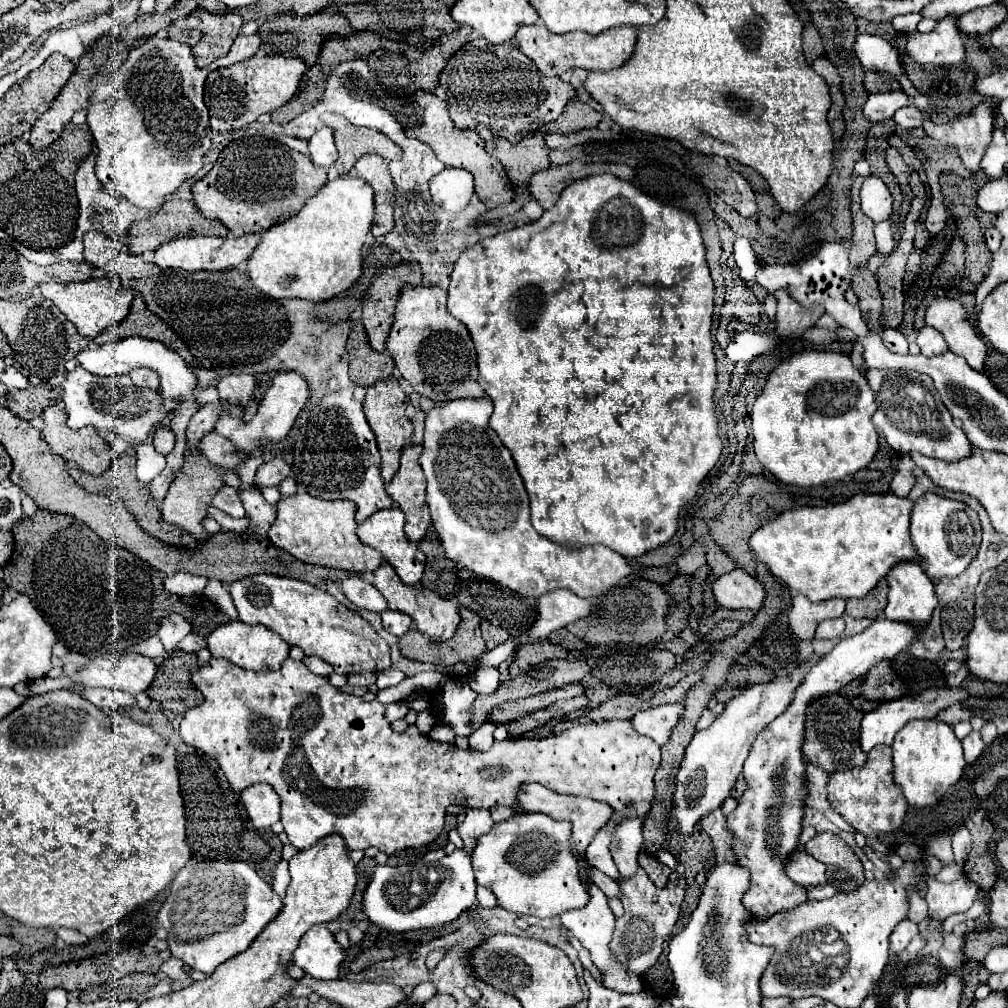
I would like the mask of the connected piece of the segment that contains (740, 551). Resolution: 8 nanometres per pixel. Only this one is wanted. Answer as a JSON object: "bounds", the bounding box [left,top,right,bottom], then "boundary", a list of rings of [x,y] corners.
{"bounds":[708,475,792,571],"boundary":[[[750,475],[740,483],[738,493],[726,503],[726,507],[722,509],[722,513],[714,519],[708,521],[708,529],[712,539],[720,545],[720,549],[732,559],[736,561],[738,567],[750,567],[750,571],[754,571],[756,563],[752,559],[752,551],[748,547],[748,537],[752,535],[752,531],[768,521],[772,521],[776,515],[780,515],[782,511],[792,507],[792,497],[788,493],[784,493],[780,489],[780,485],[766,475]]]}

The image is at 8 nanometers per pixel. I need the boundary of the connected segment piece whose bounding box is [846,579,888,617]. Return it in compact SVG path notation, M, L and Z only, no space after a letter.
M880 579L868 597L848 599L846 601L846 613L850 617L878 617L880 611L886 607L886 593L888 593L886 579Z

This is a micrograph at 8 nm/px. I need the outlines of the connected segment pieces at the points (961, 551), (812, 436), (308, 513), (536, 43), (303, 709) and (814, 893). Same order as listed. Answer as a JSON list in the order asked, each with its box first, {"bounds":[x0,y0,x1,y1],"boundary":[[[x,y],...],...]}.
[{"bounds":[910,493,982,579],"boundary":[[[926,493],[916,501],[912,509],[910,533],[912,543],[916,545],[916,551],[920,555],[920,565],[930,579],[960,575],[976,557],[982,539],[980,519],[974,509],[970,509],[962,501],[944,499],[934,493]]]},{"bounds":[752,349,878,487],"boundary":[[[810,349],[810,351],[800,351],[800,353],[794,353],[792,357],[780,361],[776,365],[776,369],[770,373],[768,381],[766,381],[766,387],[762,391],[762,395],[754,401],[754,407],[752,407],[752,435],[754,435],[754,451],[756,451],[756,457],[758,461],[776,477],[780,479],[782,483],[788,483],[788,485],[800,485],[800,487],[814,487],[814,485],[822,485],[826,481],[840,481],[848,475],[854,475],[856,471],[868,467],[868,463],[874,459],[876,451],[878,451],[878,433],[872,425],[872,415],[876,411],[876,401],[874,401],[874,393],[866,381],[866,377],[852,365],[850,357],[844,355],[844,353],[836,353],[836,351],[816,351],[816,349]]]},{"bounds":[268,495,382,573],"boundary":[[[312,495],[284,497],[278,501],[278,517],[272,523],[268,537],[278,549],[288,551],[304,563],[348,573],[370,573],[382,563],[382,555],[356,537],[354,511],[356,505],[352,505],[352,501],[322,501]]]},{"bounds":[518,25,636,77],"boundary":[[[522,25],[518,29],[518,49],[528,59],[532,59],[546,77],[558,77],[572,67],[582,67],[588,71],[608,71],[620,67],[632,55],[634,45],[636,45],[636,29],[632,27],[606,29],[604,33],[598,35],[588,35],[578,31],[556,35],[550,33],[544,25]]]},{"bounds":[180,657,660,855],"boundary":[[[212,657],[192,675],[192,683],[204,695],[204,701],[186,711],[182,719],[180,735],[184,743],[216,759],[236,793],[252,783],[272,785],[280,795],[280,822],[290,843],[300,851],[332,833],[338,833],[348,849],[378,847],[386,855],[400,849],[418,849],[440,835],[448,805],[476,809],[510,805],[520,811],[516,793],[522,783],[540,783],[556,793],[606,801],[624,819],[646,817],[652,807],[660,745],[650,737],[638,735],[630,721],[612,719],[600,725],[576,725],[544,739],[494,741],[488,751],[480,753],[474,749],[464,751],[450,743],[436,743],[418,733],[416,725],[410,725],[404,733],[394,733],[390,723],[384,721],[382,703],[366,703],[356,695],[342,693],[326,677],[314,675],[302,661],[294,659],[286,659],[280,671],[256,673]]]},{"bounds":[806,884,840,900],"boundary":[[[828,884],[816,887],[807,886],[806,889],[808,898],[815,900],[823,900],[826,898],[830,898],[840,891],[840,889],[838,889],[837,887]]]}]

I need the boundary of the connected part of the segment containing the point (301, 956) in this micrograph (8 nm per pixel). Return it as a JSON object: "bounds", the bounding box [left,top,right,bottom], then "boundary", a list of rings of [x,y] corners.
{"bounds":[292,924,346,979],"boundary":[[[325,924],[313,926],[303,938],[303,945],[293,954],[292,963],[316,979],[338,979],[340,963],[346,959],[344,949]]]}

